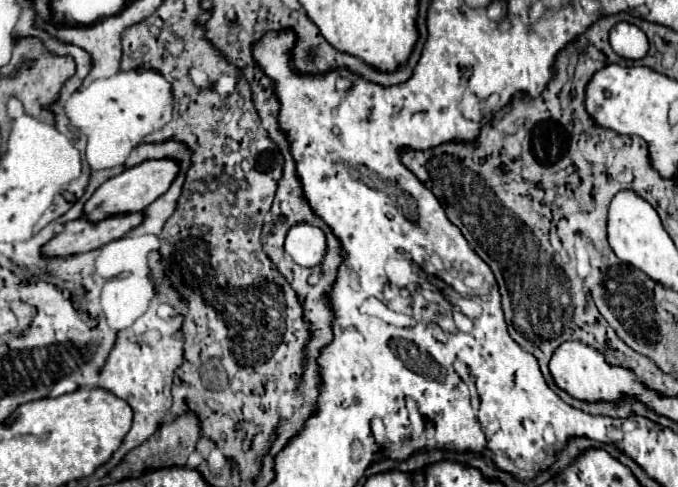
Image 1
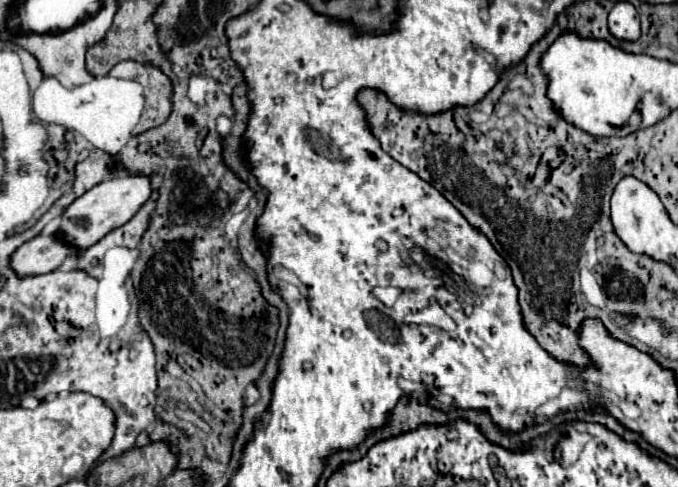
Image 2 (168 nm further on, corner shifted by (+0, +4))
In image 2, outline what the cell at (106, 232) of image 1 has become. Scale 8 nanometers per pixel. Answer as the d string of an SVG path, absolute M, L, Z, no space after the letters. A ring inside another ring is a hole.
M37 235L13 253L11 267L19 275L43 275L59 269L65 259L77 255L79 249L61 239L59 235Z

